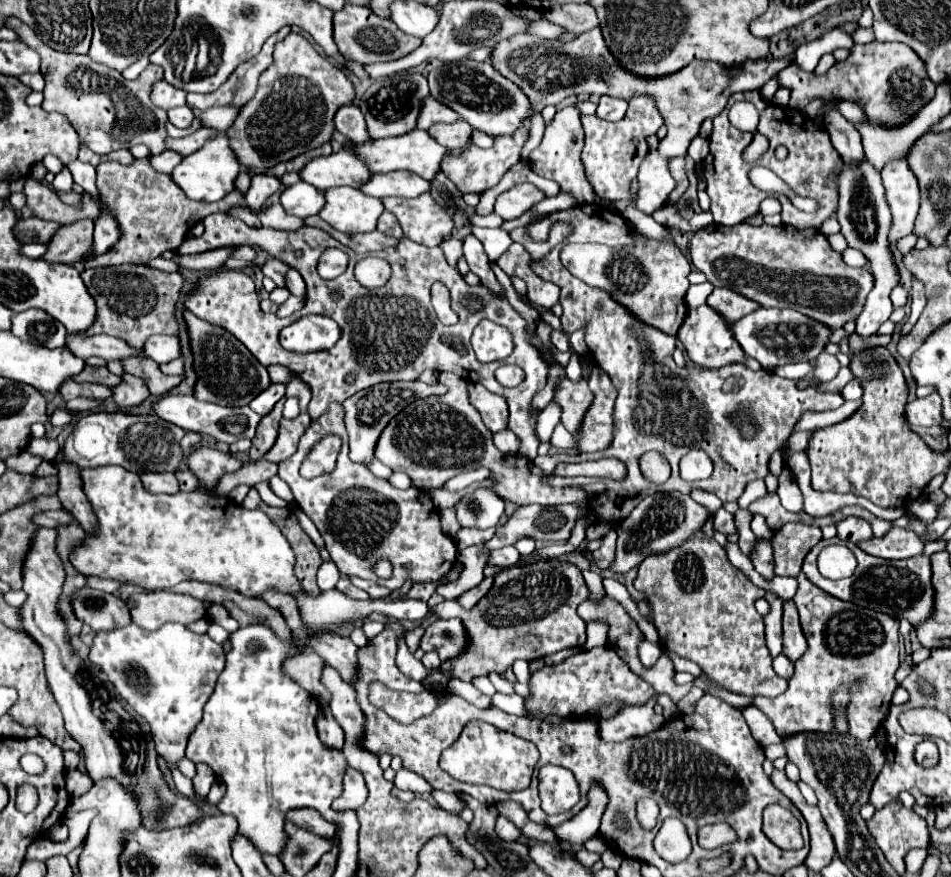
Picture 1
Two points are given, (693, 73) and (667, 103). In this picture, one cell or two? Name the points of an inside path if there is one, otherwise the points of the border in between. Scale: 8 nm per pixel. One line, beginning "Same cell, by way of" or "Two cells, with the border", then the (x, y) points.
Same cell, by way of (675, 87)

